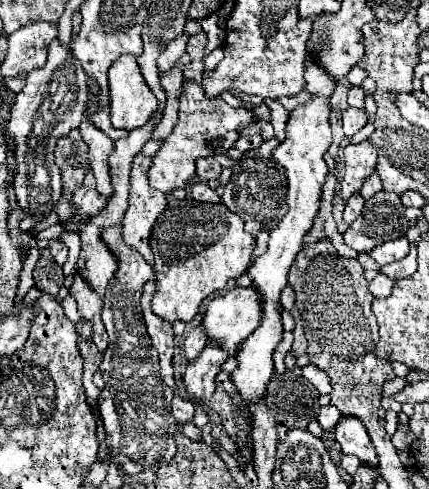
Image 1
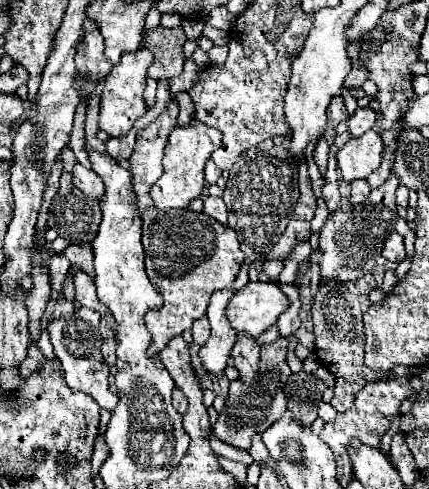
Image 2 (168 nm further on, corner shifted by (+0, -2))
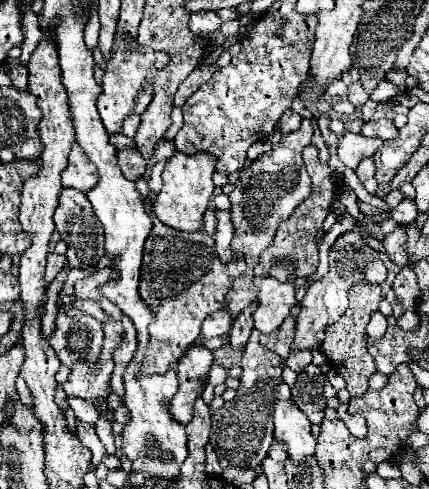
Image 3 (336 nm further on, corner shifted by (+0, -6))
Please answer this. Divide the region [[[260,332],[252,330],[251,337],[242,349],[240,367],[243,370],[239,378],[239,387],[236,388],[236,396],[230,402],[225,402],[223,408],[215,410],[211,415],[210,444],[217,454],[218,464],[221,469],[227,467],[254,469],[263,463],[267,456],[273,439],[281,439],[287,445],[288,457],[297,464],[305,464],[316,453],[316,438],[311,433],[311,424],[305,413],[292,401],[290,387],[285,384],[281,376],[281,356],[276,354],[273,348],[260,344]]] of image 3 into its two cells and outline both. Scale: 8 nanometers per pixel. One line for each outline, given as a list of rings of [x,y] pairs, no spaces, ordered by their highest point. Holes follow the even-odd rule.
[[[252,330],[251,337],[242,349],[240,367],[243,370],[239,378],[236,396],[225,402],[223,408],[211,415],[210,444],[217,454],[221,469],[227,467],[254,469],[263,463],[274,439],[273,409],[274,401],[292,399],[290,387],[281,376],[281,356],[273,348],[260,344],[260,332]]]
[[[292,399],[274,401],[273,409],[274,439],[281,439],[287,445],[288,457],[297,464],[305,464],[316,453],[316,438],[311,433],[311,424],[305,413],[295,405]]]

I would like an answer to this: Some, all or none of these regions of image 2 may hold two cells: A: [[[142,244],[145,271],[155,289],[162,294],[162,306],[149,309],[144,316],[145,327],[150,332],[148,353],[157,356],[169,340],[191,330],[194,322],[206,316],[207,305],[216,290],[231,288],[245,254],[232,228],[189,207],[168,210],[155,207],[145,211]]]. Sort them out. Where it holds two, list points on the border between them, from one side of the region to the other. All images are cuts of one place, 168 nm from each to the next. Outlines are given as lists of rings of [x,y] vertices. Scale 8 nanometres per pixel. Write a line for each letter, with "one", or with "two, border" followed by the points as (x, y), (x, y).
A: one

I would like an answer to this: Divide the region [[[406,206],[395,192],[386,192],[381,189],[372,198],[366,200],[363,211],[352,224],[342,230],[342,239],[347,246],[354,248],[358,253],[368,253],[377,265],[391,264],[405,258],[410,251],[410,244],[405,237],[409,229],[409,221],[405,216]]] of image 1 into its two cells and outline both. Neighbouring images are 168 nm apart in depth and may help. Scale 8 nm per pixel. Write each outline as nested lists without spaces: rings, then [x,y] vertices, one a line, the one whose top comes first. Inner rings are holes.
[[[381,189],[372,198],[366,200],[363,211],[352,224],[342,230],[342,239],[347,246],[354,248],[358,253],[371,253],[376,246],[380,246],[388,240],[396,240],[406,234],[409,229],[409,221],[405,216],[406,206],[400,200],[400,195],[395,192],[386,192]]]
[[[403,235],[396,238],[396,240],[388,240],[380,246],[376,246],[369,254],[377,265],[383,266],[405,258],[409,254],[409,251],[410,244],[405,235]]]

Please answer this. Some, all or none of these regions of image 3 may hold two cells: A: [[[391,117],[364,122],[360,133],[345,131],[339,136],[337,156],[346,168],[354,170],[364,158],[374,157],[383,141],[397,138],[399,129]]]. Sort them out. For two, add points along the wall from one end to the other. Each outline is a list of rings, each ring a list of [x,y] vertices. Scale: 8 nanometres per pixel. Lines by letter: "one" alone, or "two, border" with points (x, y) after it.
A: two, border (359, 133), (372, 137), (384, 140)

